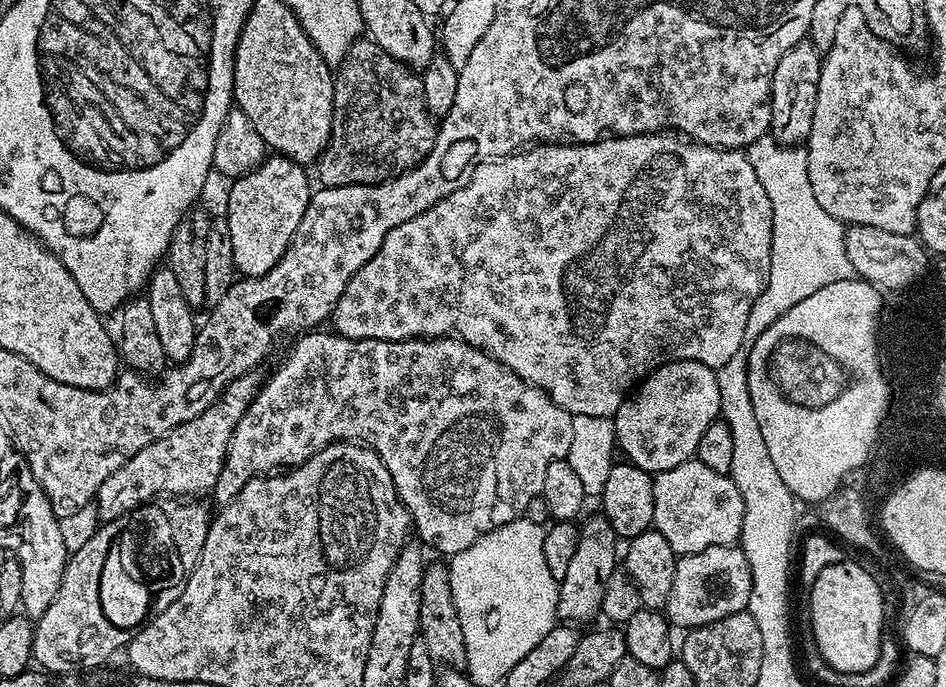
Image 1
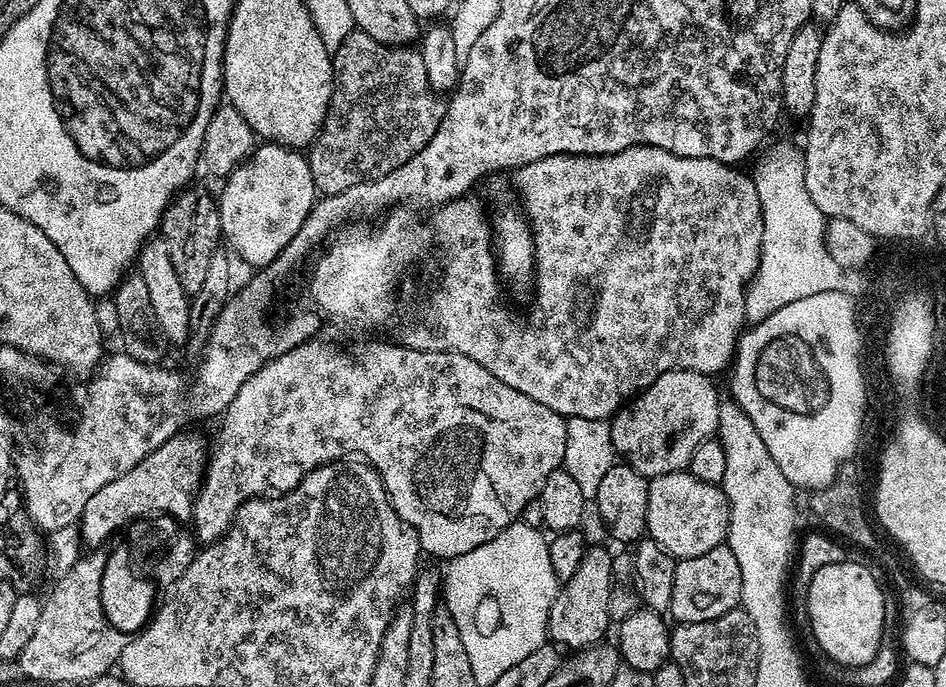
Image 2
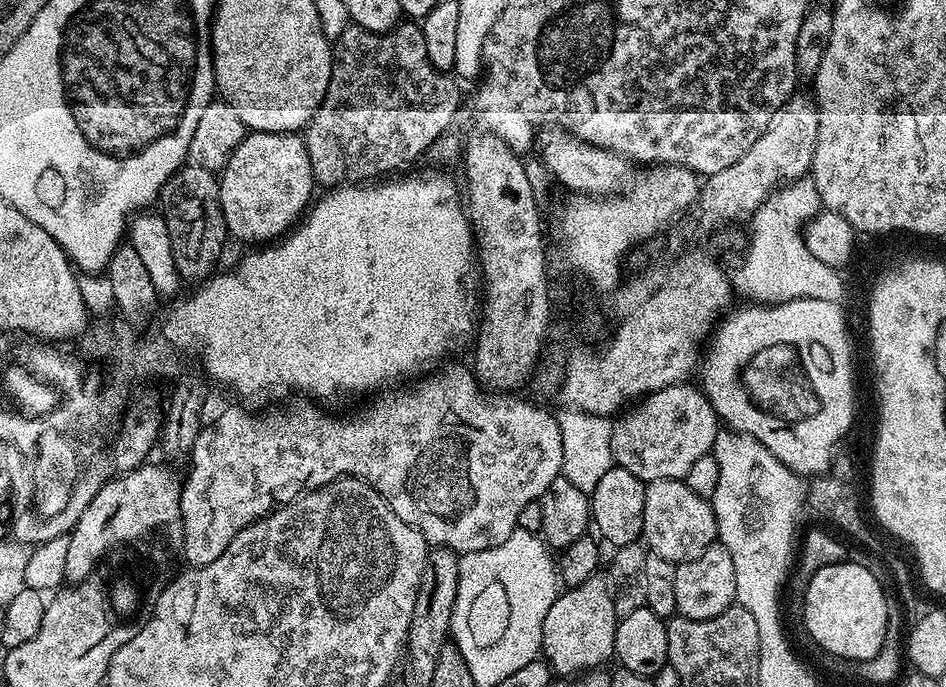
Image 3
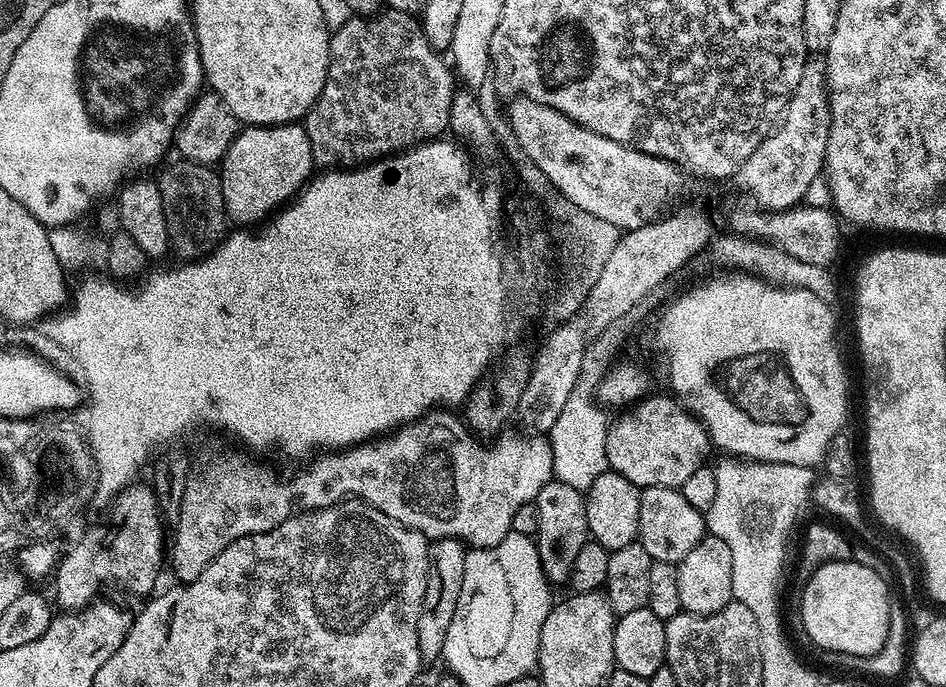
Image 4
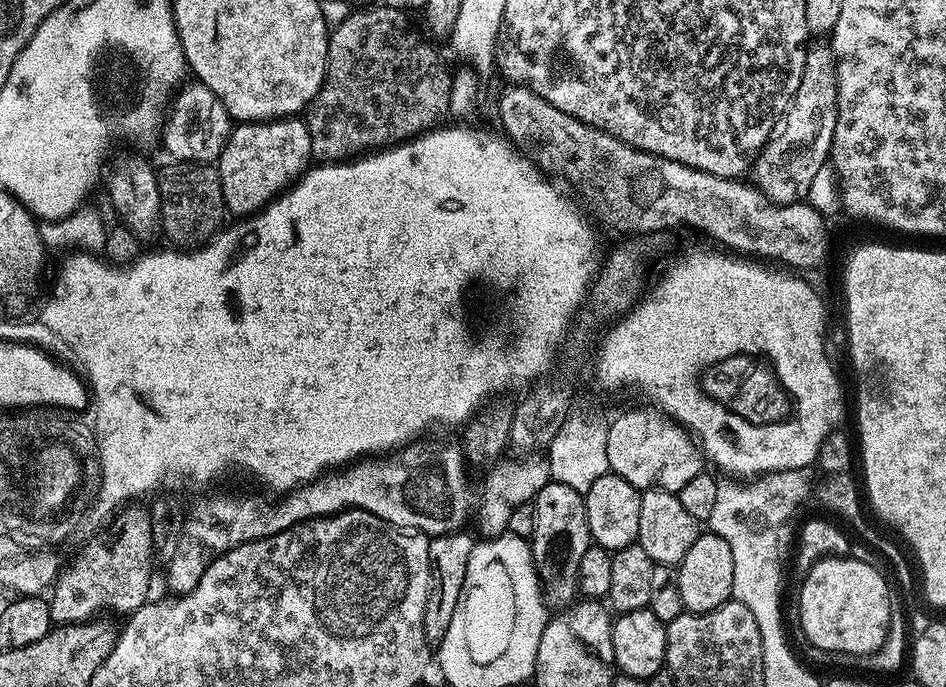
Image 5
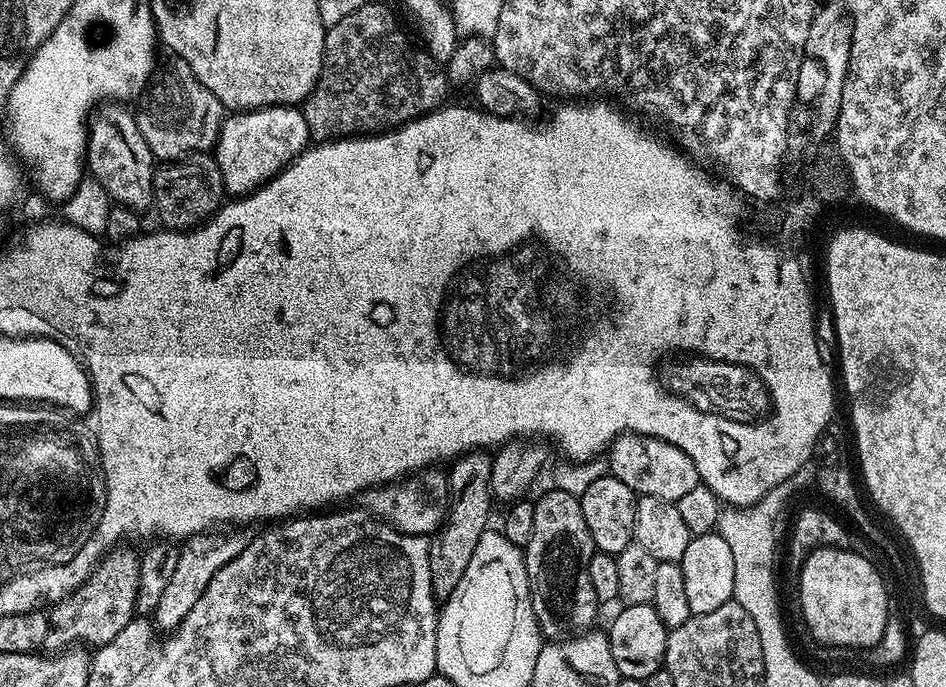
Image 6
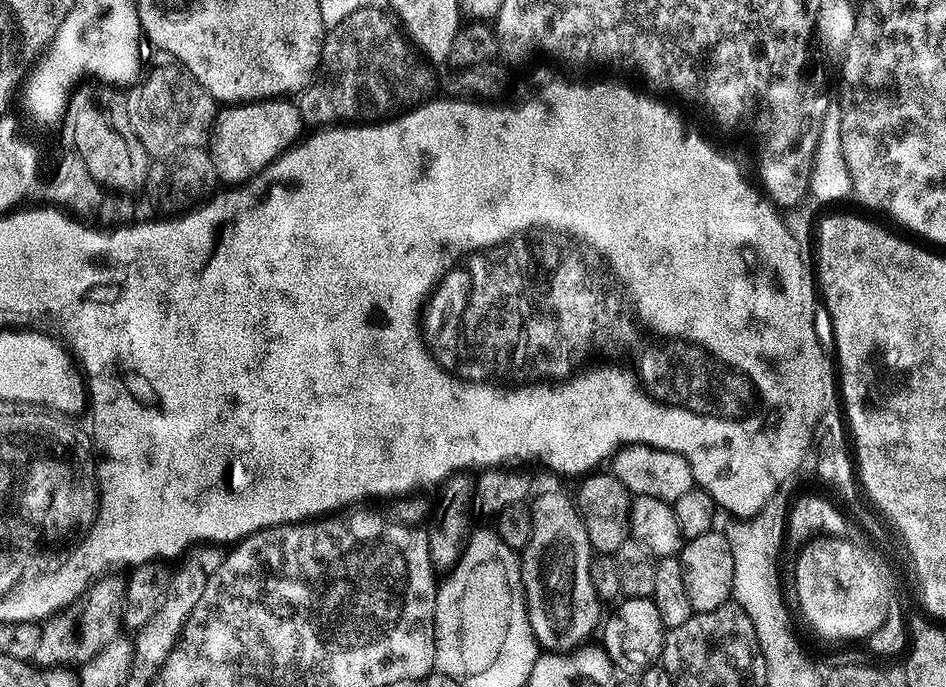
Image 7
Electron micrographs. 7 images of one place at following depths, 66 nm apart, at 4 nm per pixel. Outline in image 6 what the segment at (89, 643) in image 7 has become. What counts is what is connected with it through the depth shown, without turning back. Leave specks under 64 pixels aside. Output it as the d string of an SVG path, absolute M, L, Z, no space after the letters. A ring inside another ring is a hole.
M105 555L88 575L88 580L71 596L51 605L48 617L48 633L44 648L59 654L77 646L109 644L134 618L136 595L140 577L140 560L132 556ZM52 611L52 612L51 612Z

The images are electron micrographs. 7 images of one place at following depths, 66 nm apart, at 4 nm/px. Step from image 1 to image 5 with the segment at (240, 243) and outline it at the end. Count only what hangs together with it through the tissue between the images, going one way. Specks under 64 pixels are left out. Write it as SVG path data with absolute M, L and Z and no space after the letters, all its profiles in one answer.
M281 118L267 122L240 122L228 134L224 149L220 152L218 169L220 171L222 198L225 209L233 212L233 217L243 218L255 214L268 203L276 199L277 195L300 179L306 165L312 156L310 134L307 123L300 118Z

